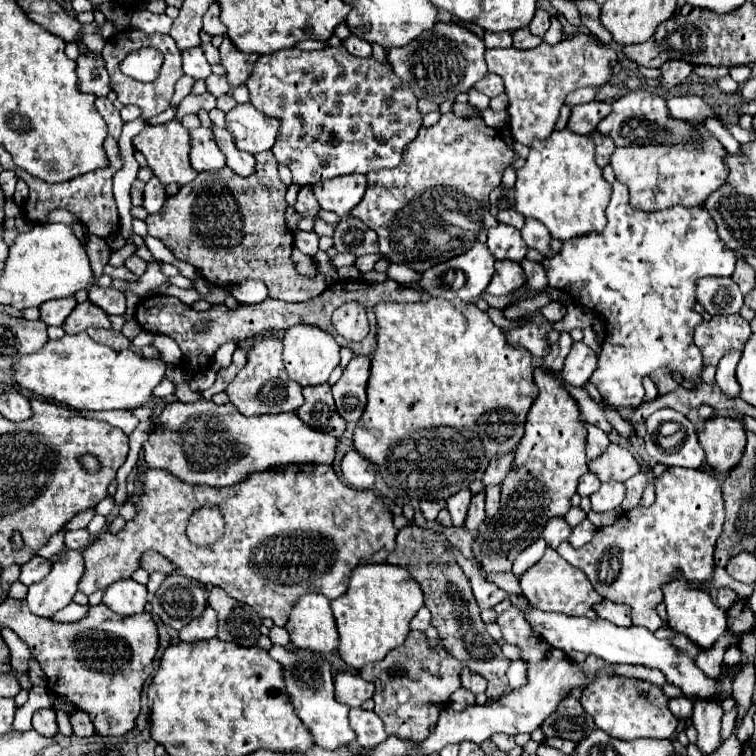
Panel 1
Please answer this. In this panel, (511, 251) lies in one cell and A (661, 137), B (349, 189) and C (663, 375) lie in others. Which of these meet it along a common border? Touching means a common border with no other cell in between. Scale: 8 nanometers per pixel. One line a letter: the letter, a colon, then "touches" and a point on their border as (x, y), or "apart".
A: apart
B: apart
C: apart

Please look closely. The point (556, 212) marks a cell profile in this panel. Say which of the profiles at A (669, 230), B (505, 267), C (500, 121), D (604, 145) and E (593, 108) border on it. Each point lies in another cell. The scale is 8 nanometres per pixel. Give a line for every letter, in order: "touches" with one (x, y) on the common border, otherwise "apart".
A: touches (605, 224)
B: apart
C: apart
D: touches (594, 152)
E: touches (577, 133)

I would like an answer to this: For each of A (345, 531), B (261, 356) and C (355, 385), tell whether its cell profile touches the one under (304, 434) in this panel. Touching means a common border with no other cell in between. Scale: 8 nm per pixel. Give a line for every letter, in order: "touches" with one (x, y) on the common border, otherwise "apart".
A: touches (238, 481)
B: touches (258, 415)
C: apart

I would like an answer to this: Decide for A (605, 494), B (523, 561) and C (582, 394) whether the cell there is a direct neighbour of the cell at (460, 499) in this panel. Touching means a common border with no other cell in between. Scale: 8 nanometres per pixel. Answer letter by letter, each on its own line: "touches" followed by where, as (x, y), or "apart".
A: apart
B: apart
C: apart

